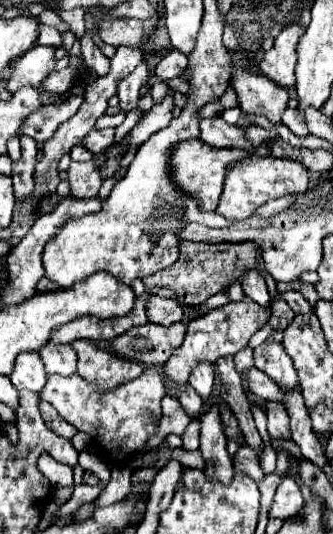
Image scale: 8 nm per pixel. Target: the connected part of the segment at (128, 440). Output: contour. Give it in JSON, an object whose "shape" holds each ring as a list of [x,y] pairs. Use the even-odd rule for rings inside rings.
{"shape":[[[155,366],[147,368],[137,380],[123,384],[121,388],[99,394],[95,386],[87,384],[79,374],[73,376],[47,376],[47,384],[41,390],[41,400],[53,404],[61,416],[89,434],[91,440],[103,450],[119,450],[119,460],[143,452],[147,440],[155,434],[161,418],[161,400],[167,394],[163,378]]]}

